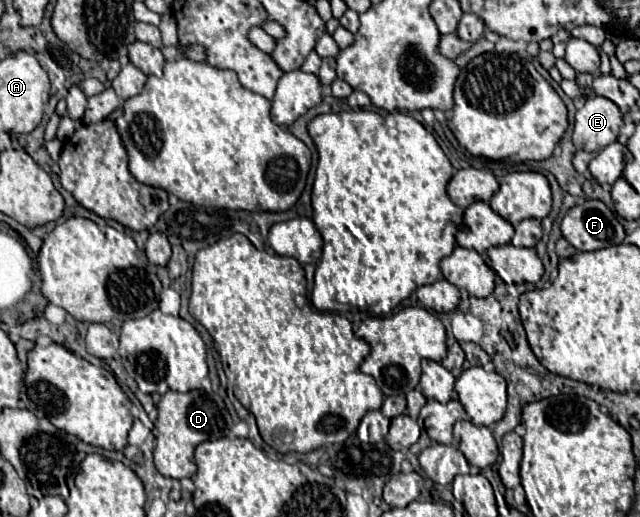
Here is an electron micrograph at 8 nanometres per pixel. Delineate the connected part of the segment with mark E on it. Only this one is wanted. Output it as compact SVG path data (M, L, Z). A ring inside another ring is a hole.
M592 96L576 112L572 142L576 150L600 152L618 138L620 126L622 114L616 108L616 104L612 104L612 100L608 98Z

